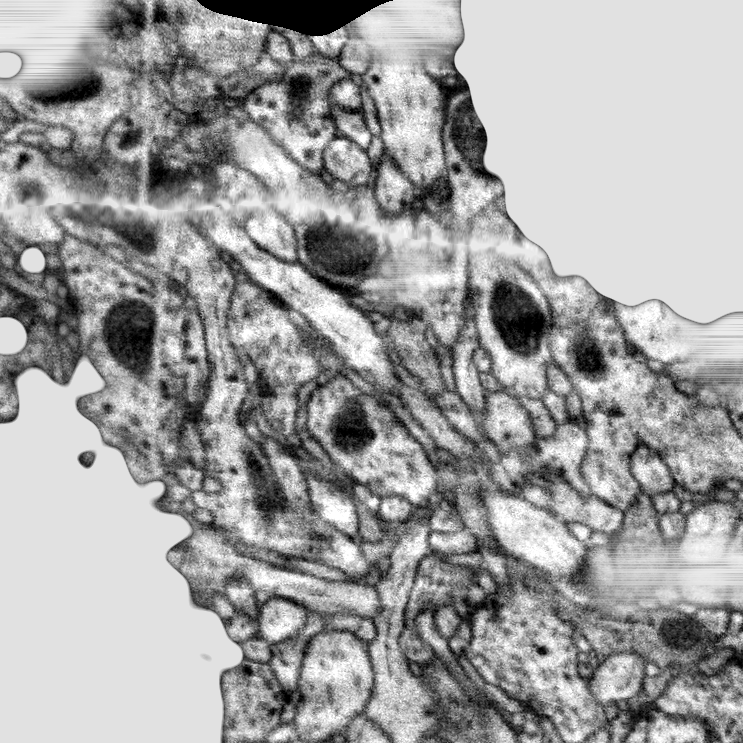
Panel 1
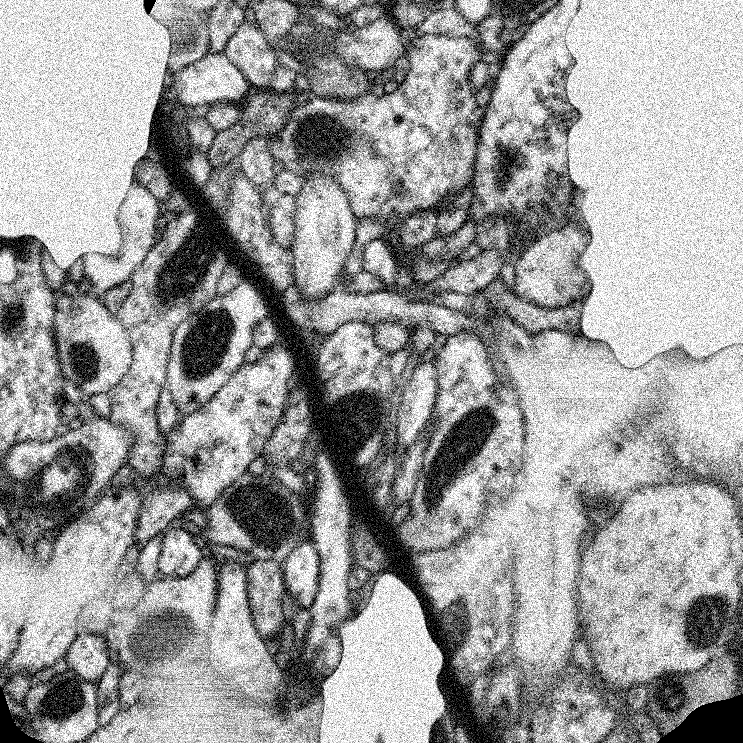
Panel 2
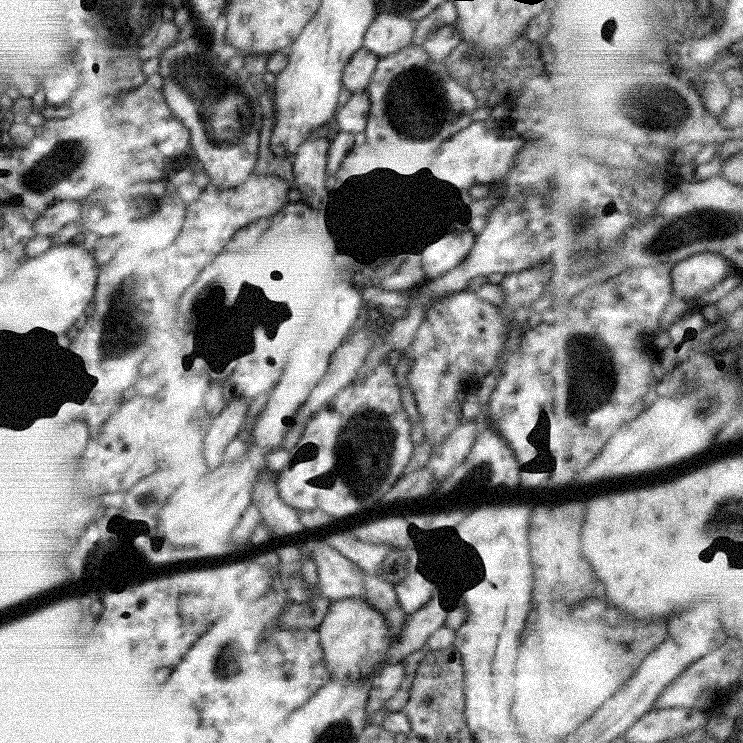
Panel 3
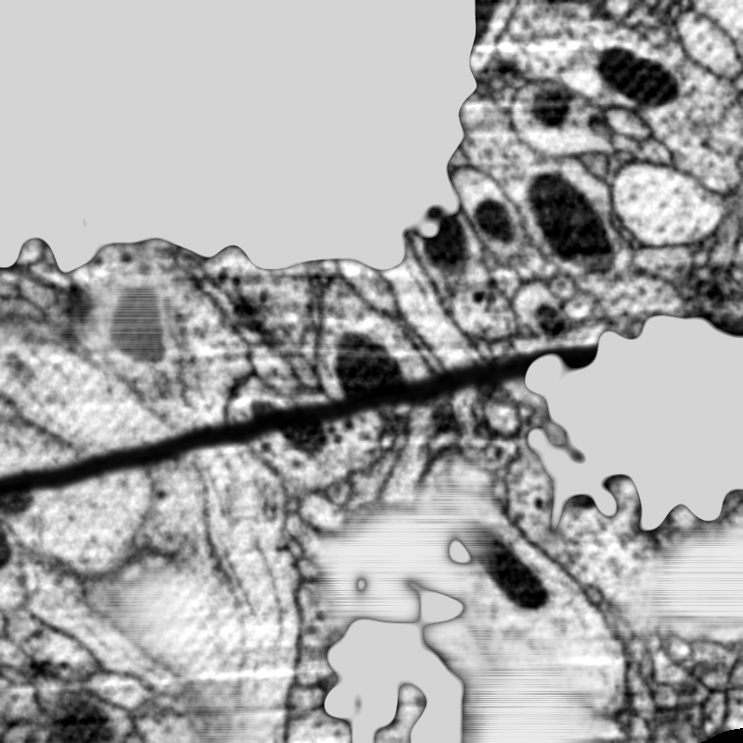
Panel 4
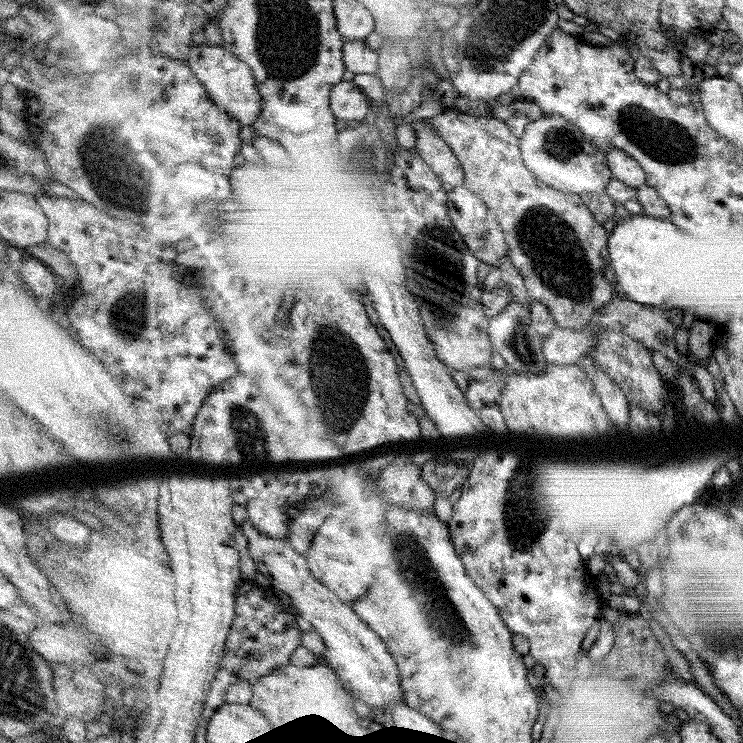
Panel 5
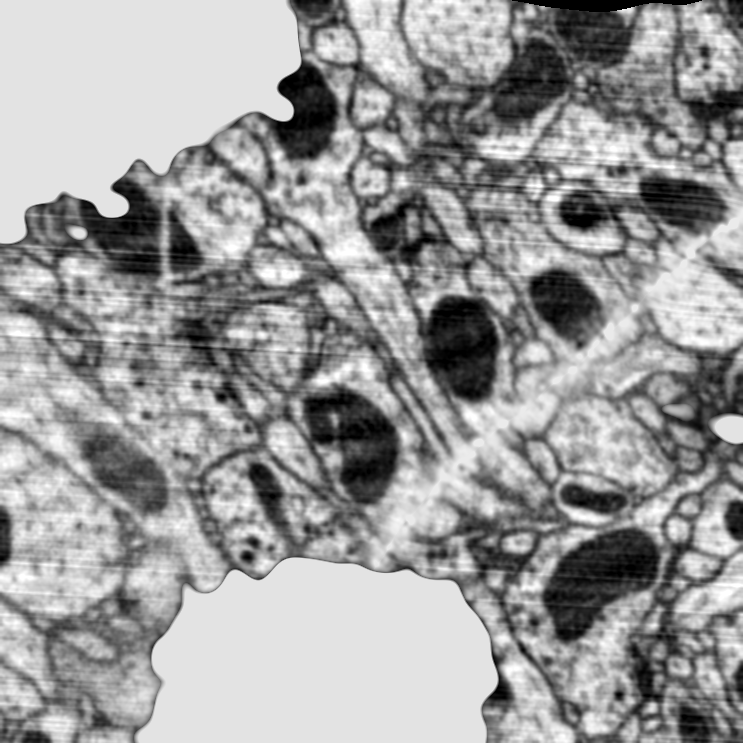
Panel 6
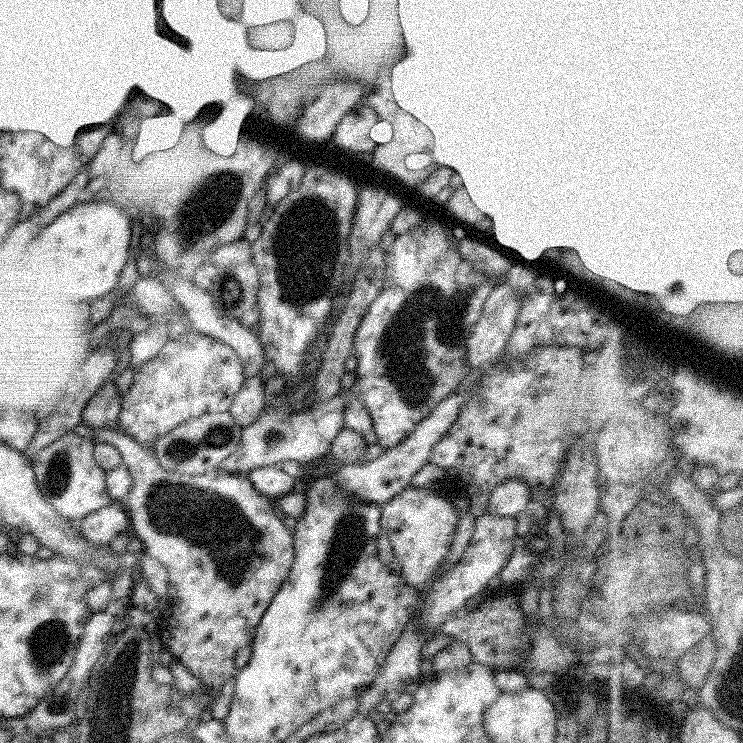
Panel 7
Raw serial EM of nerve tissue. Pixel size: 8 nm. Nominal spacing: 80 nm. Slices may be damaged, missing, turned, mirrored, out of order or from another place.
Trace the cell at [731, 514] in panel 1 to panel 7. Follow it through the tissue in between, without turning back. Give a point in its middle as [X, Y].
[64, 476]

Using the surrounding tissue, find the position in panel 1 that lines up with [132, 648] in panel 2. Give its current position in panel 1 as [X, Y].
[305, 69]

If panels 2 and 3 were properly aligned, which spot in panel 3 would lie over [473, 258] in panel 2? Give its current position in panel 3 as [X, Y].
[293, 588]

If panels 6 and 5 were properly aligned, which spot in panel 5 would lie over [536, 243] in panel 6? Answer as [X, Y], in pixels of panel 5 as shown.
[515, 175]

